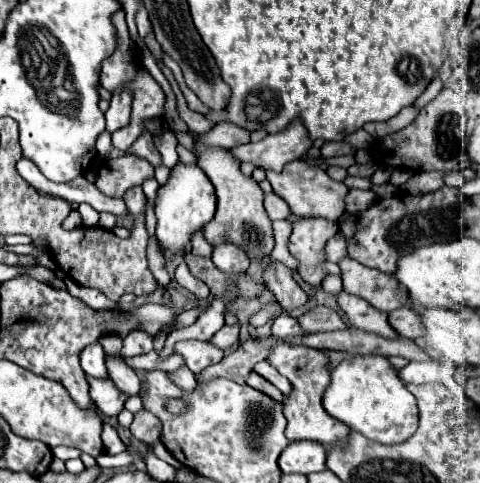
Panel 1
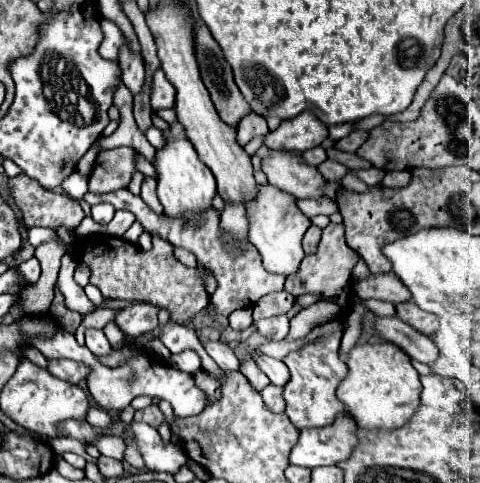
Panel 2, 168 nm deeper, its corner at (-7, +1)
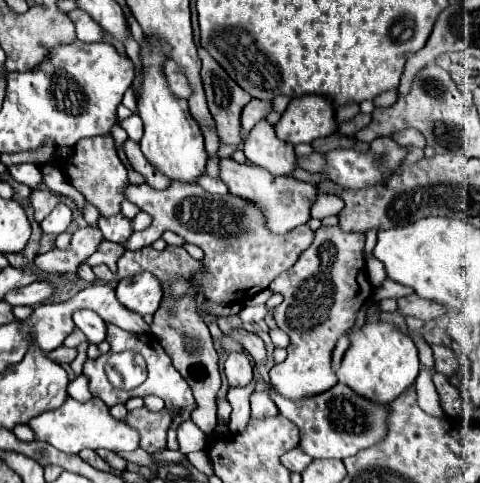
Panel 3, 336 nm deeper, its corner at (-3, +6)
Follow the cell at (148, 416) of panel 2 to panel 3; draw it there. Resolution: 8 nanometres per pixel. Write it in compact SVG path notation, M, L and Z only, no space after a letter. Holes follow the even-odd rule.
M146 407L130 411L124 421L132 425L140 433L140 447L148 453L166 449L166 431L174 419L170 409L162 409L158 413L150 413Z

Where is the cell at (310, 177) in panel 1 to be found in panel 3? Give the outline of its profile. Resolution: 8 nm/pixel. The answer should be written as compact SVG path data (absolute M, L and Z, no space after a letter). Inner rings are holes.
M266 119L258 121L248 131L242 149L246 159L270 171L272 175L290 175L296 167L294 145L280 141L274 133L274 125L268 123Z

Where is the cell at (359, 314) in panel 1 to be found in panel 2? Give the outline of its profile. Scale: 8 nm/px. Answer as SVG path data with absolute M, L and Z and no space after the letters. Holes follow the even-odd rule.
M378 316L374 320L374 328L380 334L380 338L396 344L402 352L406 352L410 358L418 362L428 364L434 362L438 356L438 348L428 336L420 334L396 316Z

